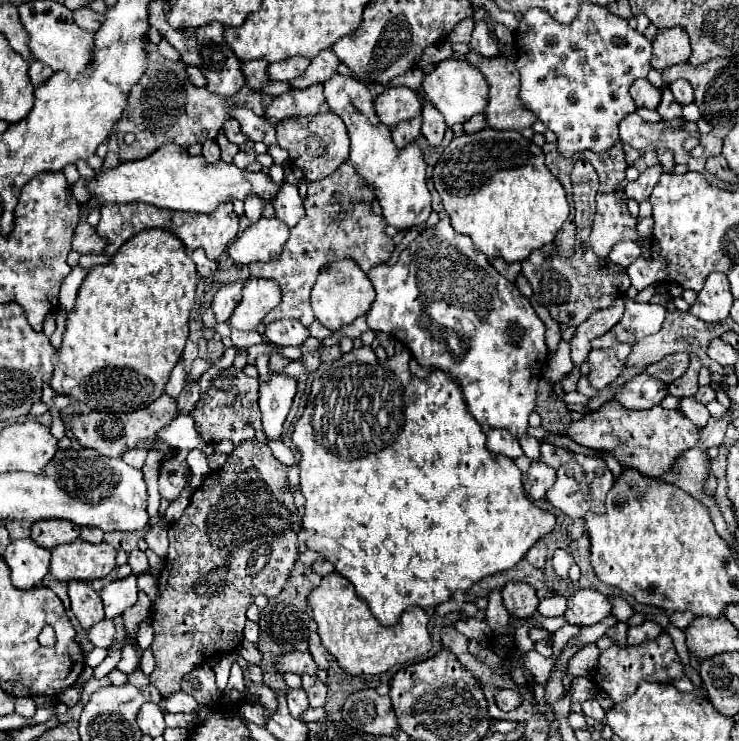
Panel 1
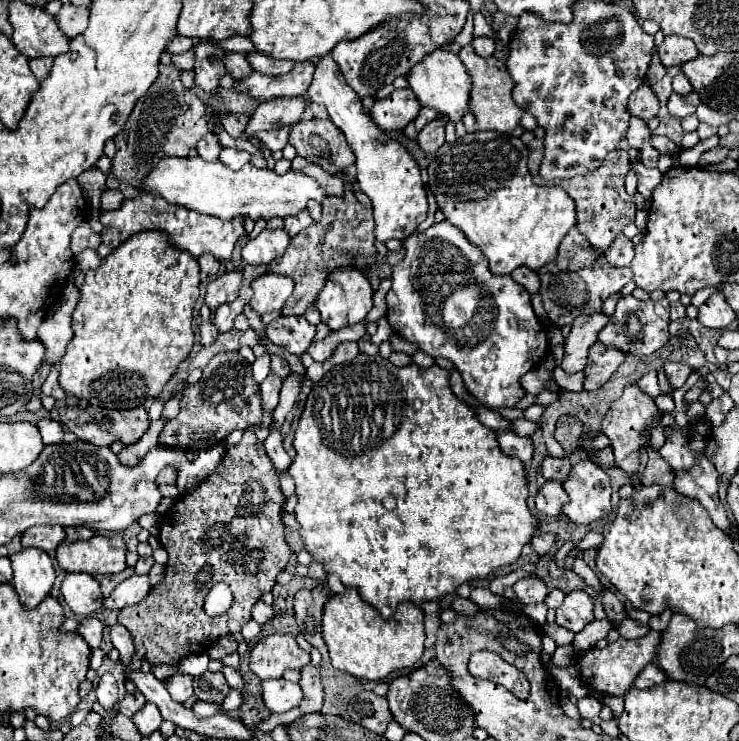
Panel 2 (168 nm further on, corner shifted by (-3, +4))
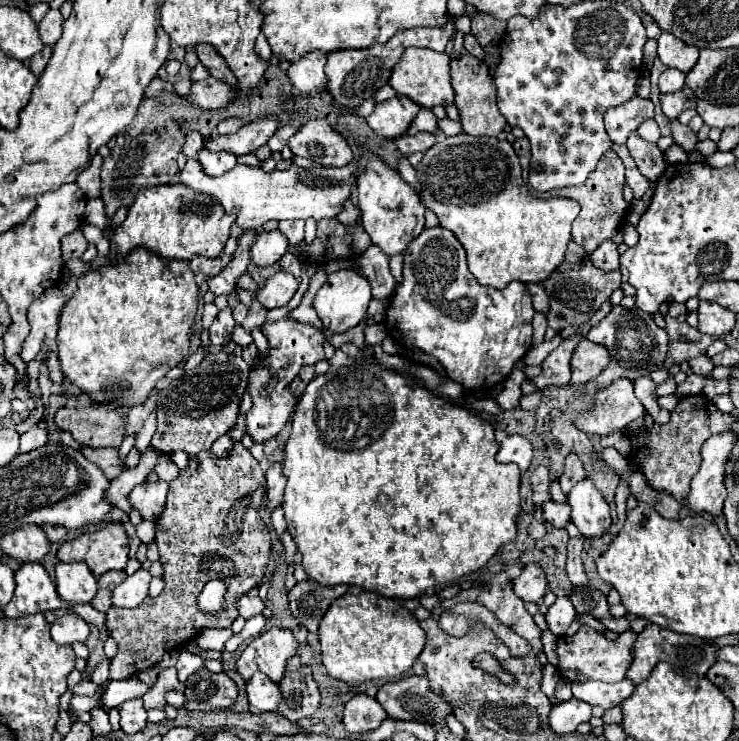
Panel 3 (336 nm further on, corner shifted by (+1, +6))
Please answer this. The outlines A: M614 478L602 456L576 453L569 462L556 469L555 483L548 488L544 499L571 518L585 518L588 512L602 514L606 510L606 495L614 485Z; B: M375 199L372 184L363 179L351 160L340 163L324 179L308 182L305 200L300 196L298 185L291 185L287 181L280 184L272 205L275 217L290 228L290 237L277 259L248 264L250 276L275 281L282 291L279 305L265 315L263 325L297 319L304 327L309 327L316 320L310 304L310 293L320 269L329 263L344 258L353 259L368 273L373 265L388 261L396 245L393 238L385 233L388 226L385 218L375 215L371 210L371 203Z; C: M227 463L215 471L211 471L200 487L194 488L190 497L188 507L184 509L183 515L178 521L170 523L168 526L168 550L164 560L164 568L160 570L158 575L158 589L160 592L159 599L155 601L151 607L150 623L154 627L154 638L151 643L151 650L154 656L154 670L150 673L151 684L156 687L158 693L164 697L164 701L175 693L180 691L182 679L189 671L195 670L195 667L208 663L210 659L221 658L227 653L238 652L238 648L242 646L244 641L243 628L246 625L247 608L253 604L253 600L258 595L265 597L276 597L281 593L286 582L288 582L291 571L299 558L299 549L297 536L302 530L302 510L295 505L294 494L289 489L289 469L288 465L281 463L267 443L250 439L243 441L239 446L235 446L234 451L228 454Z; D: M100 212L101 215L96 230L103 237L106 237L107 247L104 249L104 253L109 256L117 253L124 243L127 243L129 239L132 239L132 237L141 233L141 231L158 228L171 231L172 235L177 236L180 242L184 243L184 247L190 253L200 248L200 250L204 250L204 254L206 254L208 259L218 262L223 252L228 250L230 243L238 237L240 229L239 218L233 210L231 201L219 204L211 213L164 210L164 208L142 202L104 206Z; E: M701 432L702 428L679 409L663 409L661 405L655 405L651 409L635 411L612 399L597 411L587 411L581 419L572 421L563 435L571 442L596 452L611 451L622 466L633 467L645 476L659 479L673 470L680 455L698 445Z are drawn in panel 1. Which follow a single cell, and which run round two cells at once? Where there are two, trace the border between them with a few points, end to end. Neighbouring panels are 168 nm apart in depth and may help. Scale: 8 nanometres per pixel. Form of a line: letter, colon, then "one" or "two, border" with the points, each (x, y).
A: one
B: two, border (304, 200), (304, 214), (299, 219), (299, 222), (290, 228)
C: one
D: one
E: one

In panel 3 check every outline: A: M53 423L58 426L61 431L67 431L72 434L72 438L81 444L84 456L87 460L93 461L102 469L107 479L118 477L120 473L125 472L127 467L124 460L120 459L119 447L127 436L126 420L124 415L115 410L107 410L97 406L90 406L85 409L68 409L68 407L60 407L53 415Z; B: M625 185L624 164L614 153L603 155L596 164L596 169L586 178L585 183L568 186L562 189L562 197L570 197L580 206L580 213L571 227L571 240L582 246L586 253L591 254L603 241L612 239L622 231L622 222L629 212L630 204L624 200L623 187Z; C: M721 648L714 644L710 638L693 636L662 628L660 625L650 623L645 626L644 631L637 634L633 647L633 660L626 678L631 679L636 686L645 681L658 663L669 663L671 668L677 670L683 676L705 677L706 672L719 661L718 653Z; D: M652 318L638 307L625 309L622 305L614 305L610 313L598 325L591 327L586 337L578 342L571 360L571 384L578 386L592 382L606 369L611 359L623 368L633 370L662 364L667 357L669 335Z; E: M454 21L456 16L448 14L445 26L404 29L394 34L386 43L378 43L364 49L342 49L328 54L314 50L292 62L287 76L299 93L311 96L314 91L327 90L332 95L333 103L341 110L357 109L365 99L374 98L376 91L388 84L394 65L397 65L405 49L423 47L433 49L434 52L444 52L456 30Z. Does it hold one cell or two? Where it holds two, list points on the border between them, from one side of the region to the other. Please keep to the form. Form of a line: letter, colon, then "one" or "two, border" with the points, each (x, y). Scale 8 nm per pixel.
A: two, border (83, 446), (101, 447), (118, 448)
B: one
C: one
D: two, border (585, 338), (587, 337), (593, 342), (601, 344), (611, 358)
E: two, border (327, 54), (324, 66), (324, 72), (327, 77), (327, 89)

